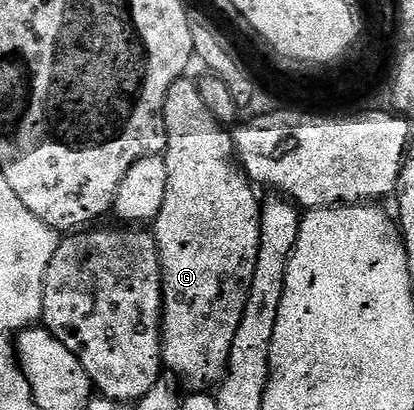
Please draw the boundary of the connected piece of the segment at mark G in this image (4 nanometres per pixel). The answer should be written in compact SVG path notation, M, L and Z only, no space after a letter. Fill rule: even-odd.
M184 76L175 83L171 83L171 91L167 91L167 103L165 104L165 126L167 127L167 147L163 156L167 167L167 195L163 195L163 207L159 207L159 215L151 225L152 232L157 238L157 250L161 260L161 296L163 298L161 359L164 368L170 374L176 375L184 384L186 381L190 385L188 387L190 390L201 391L206 387L216 386L224 378L229 367L231 343L235 343L235 331L239 331L239 323L243 319L243 311L247 307L251 279L255 279L255 263L259 255L259 239L261 238L262 202L257 201L258 190L238 162L237 154L233 148L232 132L207 109L207 104L203 103L203 98L197 90L196 80Z

